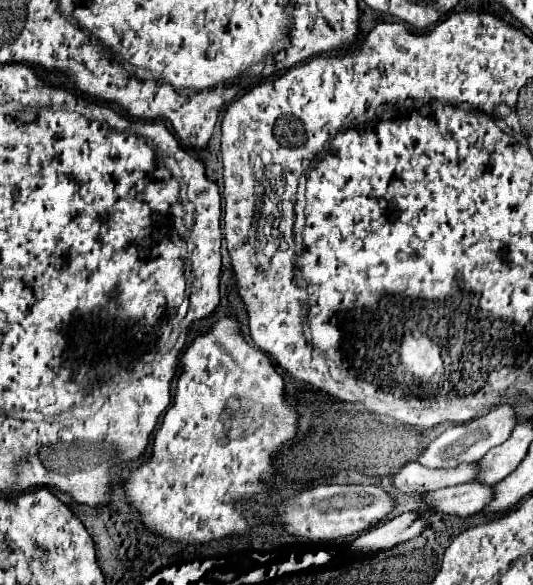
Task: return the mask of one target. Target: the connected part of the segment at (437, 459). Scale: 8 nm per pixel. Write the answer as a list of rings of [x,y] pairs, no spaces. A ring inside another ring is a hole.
[[[501,402],[501,404],[493,406],[485,416],[479,416],[479,418],[469,420],[469,422],[447,428],[439,438],[435,438],[427,446],[427,450],[419,456],[417,462],[421,462],[423,466],[429,466],[429,468],[451,468],[451,466],[457,466],[461,462],[477,462],[491,448],[505,442],[511,436],[515,426],[517,426],[515,406],[509,404],[509,402]]]

